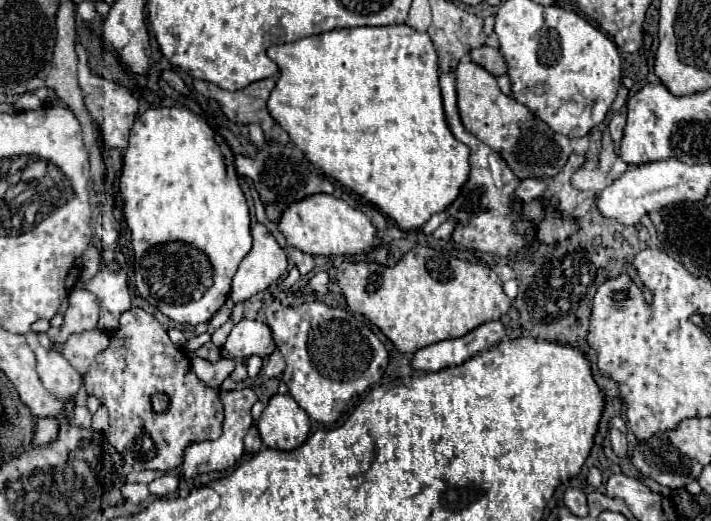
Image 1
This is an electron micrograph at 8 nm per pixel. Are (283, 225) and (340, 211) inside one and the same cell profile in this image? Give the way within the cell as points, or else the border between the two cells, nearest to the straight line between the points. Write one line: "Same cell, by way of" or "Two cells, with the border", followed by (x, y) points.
Same cell, by way of (293, 209)

